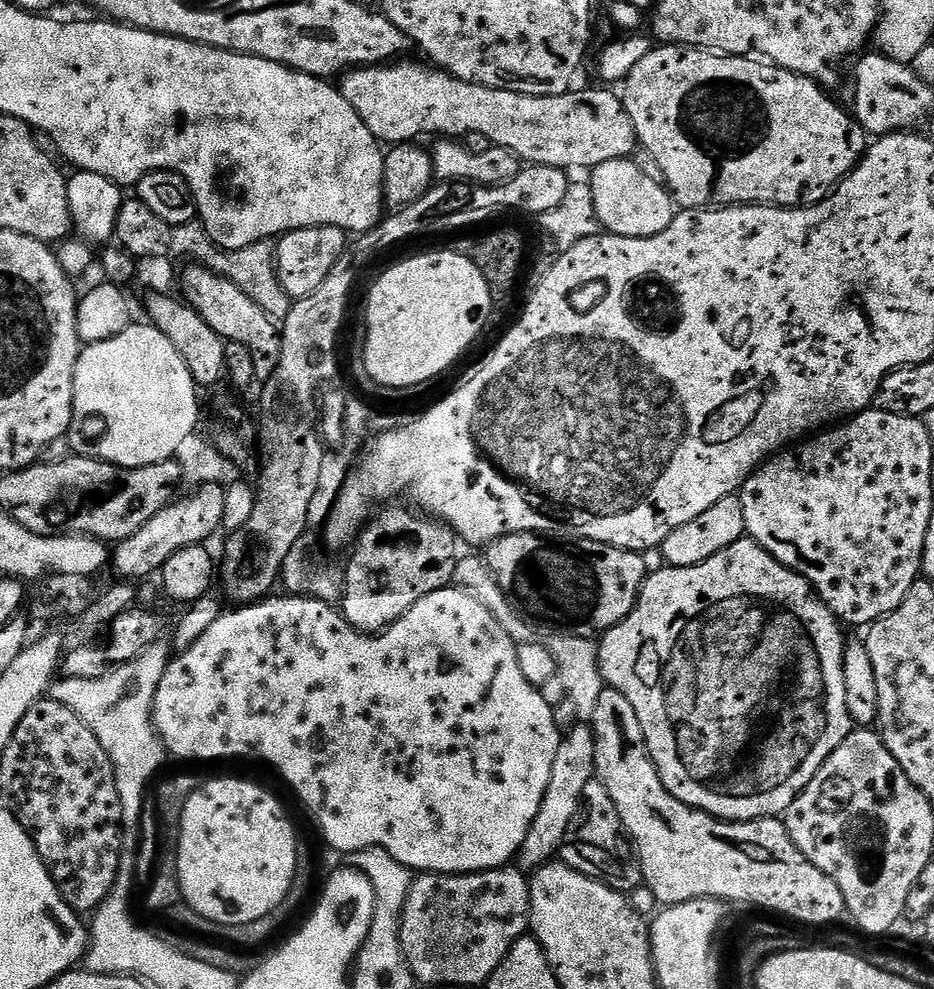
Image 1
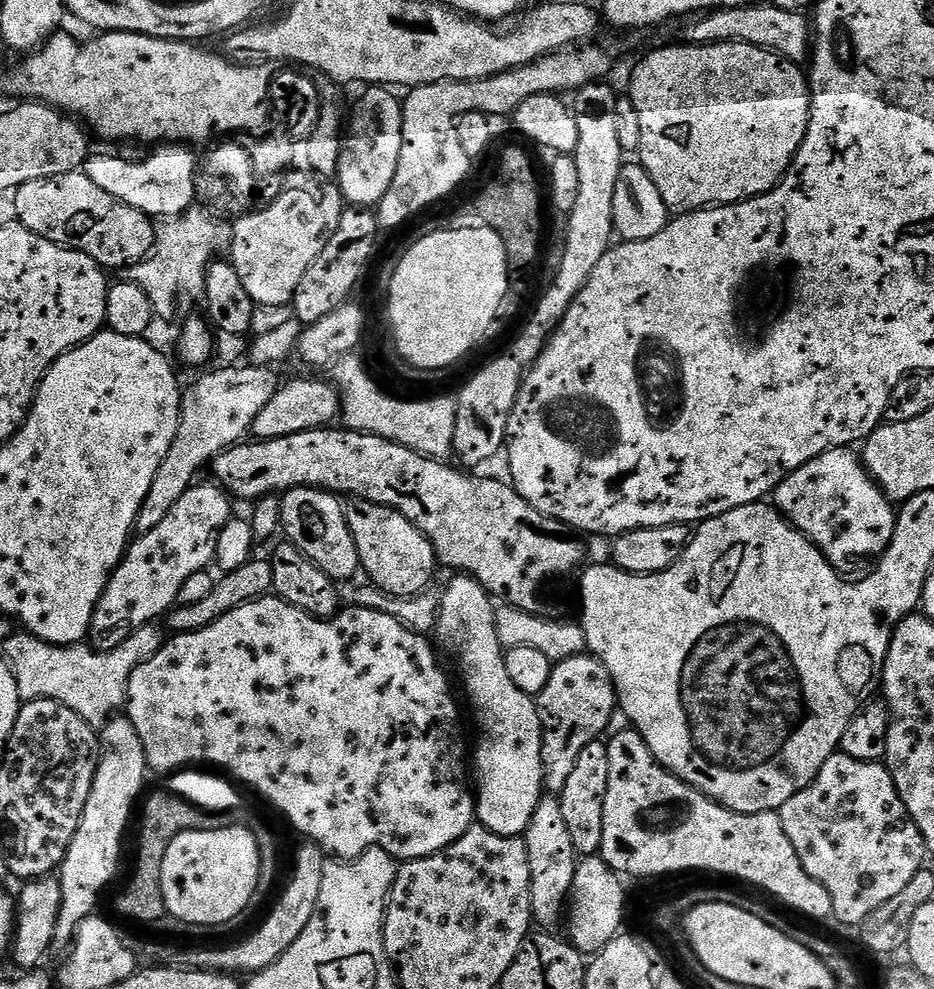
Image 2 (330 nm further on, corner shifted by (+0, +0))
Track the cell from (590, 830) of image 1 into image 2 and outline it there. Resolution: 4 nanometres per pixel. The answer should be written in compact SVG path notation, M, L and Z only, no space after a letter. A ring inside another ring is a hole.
M599 739L590 742L590 746L582 750L578 763L574 766L574 774L570 774L566 786L558 794L562 806L562 818L566 818L566 826L570 830L570 842L574 842L574 850L581 857L597 855L602 846L606 782L610 782L610 754L607 743Z

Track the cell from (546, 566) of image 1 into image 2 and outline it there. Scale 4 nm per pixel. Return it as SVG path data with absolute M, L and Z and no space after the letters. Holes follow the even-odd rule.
M321 426L273 440L235 444L211 461L210 472L216 475L213 476L215 483L237 501L255 502L289 488L322 488L333 494L349 492L349 497L357 500L369 500L372 504L392 508L402 513L418 530L422 530L422 534L434 546L437 561L443 567L445 564L453 568L453 573L472 576L493 597L501 596L505 605L521 608L535 616L556 618L561 615L560 583L572 575L573 579L581 571L586 560L583 539L575 540L572 537L575 535L560 520L549 520L546 514L530 506L530 502L519 496L511 483L483 480L480 476L465 474L459 467L451 468L451 463L432 460L381 436L354 432L344 426L336 427Z

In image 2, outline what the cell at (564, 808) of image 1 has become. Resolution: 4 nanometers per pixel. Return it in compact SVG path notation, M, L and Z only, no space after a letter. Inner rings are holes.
M591 654L568 656L553 667L550 682L546 682L546 690L535 697L536 709L540 712L540 721L544 731L544 745L542 746L542 762L544 763L544 786L549 793L559 794L566 786L570 774L574 774L574 766L578 758L590 742L601 739L612 720L612 715L618 712L616 688L612 684L610 674L602 661Z

